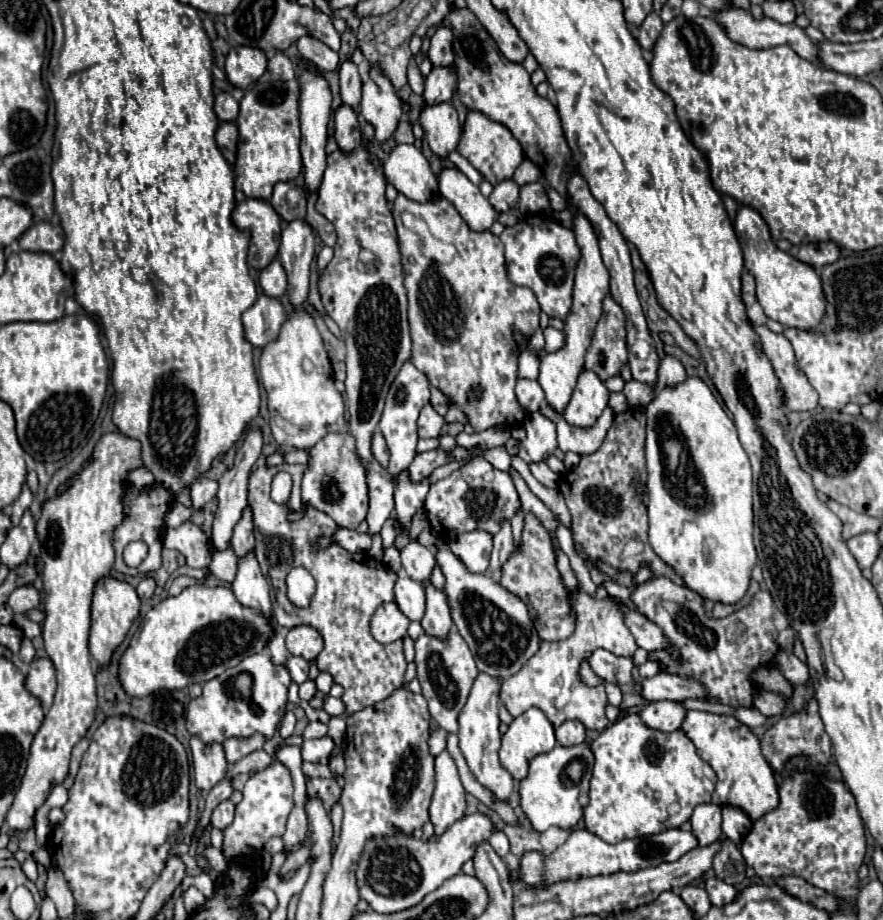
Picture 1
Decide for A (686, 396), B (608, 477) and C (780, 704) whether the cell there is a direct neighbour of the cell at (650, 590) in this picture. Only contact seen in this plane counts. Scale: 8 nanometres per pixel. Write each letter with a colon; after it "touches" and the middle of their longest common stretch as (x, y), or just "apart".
A: touches (695, 592)
B: touches (670, 579)
C: touches (752, 697)

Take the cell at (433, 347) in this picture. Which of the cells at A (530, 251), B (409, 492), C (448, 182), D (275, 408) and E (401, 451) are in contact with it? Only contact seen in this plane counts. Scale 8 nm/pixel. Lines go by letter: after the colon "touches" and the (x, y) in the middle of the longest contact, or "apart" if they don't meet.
A: touches (514, 282)
B: apart
C: touches (461, 215)
D: apart
E: touches (422, 371)

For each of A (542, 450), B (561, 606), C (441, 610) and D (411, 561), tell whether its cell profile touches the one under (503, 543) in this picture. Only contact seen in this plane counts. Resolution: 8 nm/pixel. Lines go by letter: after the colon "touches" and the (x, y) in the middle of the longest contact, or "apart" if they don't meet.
A: apart
B: touches (509, 557)
C: apart
D: apart

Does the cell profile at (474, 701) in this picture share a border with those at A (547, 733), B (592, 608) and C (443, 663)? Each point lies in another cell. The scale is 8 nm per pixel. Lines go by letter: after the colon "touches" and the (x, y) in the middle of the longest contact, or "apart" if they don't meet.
A: touches (501, 763)
B: touches (499, 692)
C: touches (465, 703)

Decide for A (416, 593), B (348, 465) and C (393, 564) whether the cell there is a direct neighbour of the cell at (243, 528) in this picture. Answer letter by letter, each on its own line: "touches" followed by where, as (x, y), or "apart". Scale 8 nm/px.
A: apart
B: apart
C: apart

